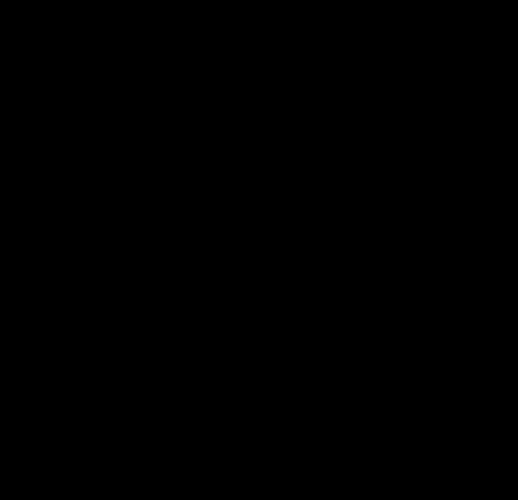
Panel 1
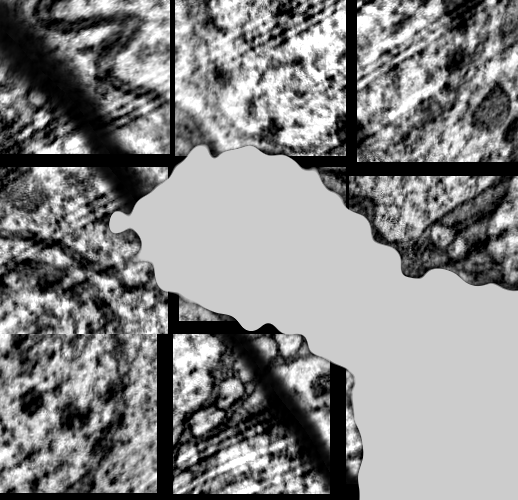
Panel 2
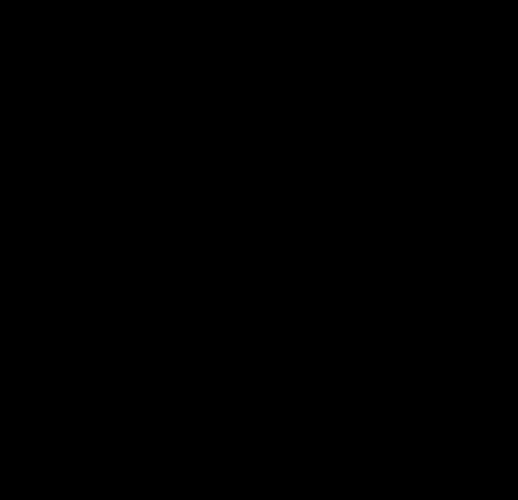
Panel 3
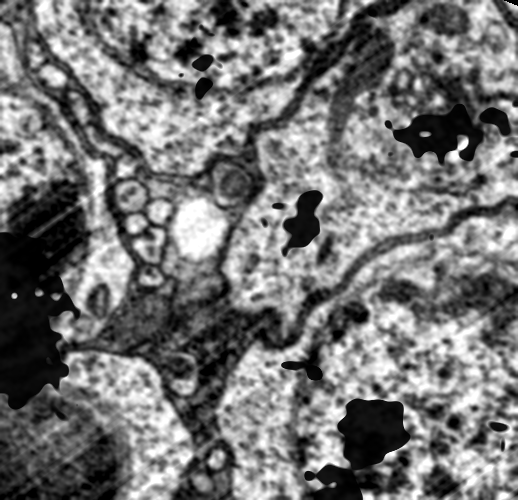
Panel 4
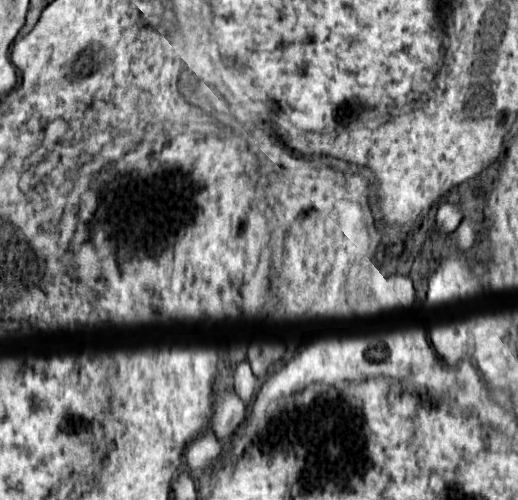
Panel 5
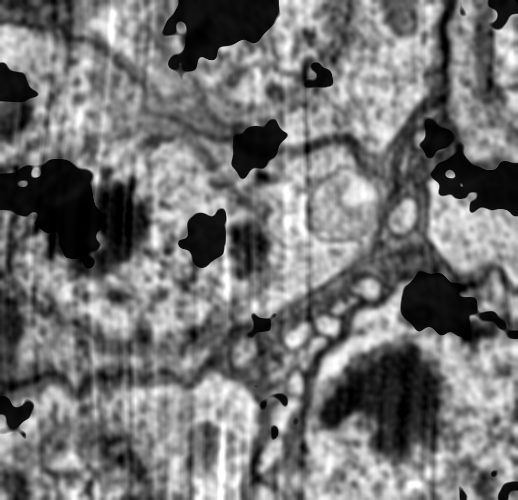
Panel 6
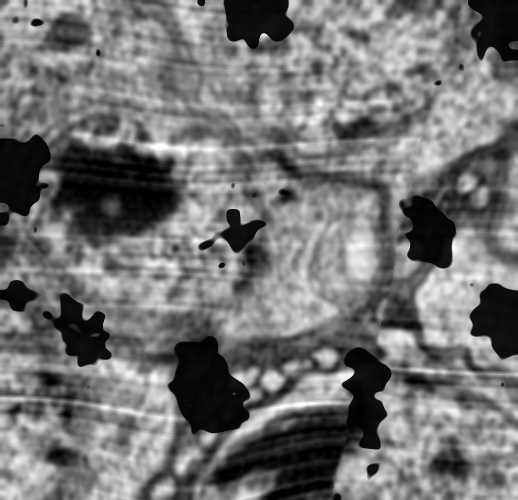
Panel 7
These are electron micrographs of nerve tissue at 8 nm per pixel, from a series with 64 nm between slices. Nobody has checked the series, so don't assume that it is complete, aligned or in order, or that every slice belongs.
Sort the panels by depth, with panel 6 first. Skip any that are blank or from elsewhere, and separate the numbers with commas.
6, 7, 5, 2, 4

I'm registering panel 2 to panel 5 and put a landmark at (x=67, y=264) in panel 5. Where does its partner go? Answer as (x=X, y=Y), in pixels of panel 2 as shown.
(x=57, y=183)

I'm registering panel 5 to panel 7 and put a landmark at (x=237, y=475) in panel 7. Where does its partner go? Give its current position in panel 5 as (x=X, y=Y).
(x=274, y=441)

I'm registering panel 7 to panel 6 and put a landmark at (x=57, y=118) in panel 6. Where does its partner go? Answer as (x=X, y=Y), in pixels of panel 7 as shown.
(x=112, y=56)

